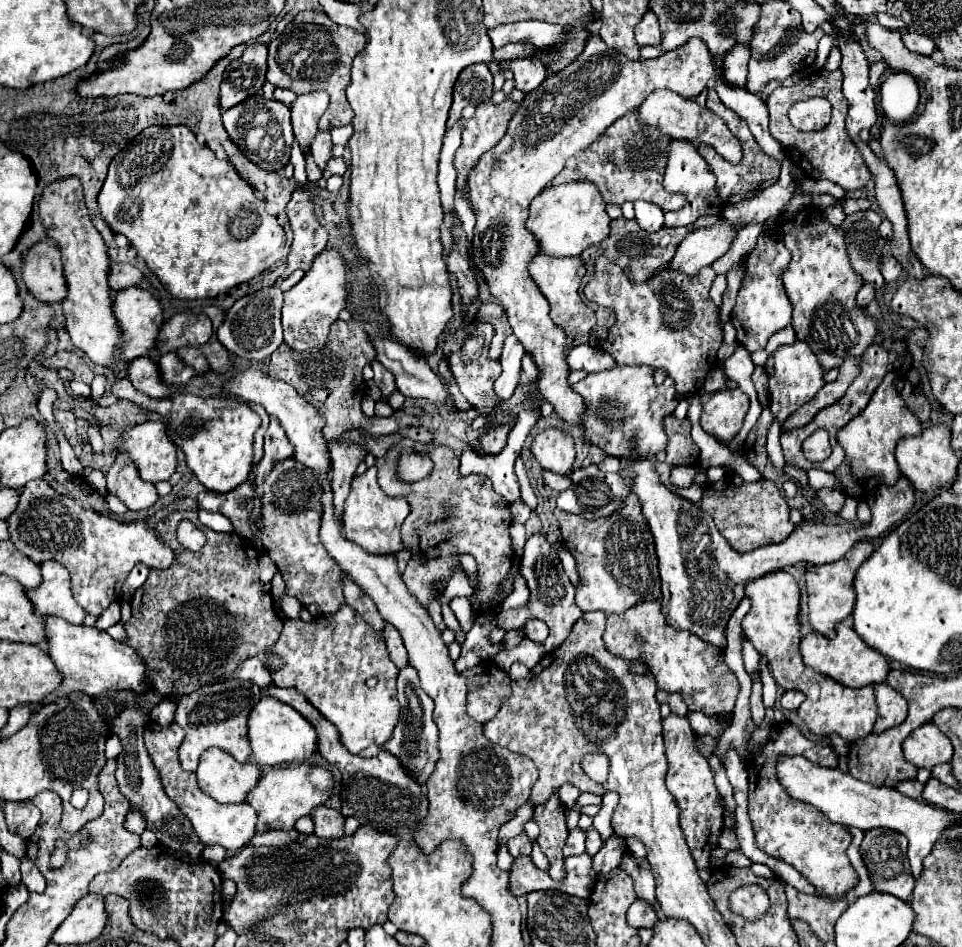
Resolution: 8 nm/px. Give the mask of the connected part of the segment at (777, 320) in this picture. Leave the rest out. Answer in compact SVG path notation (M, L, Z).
M760 235L756 247L744 257L744 281L738 291L738 301L732 311L732 325L736 327L738 341L748 349L764 349L770 335L792 323L792 303L782 285L782 273L790 263L790 251L780 237Z

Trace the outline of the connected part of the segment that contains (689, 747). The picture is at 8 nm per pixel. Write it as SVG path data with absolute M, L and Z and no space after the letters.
M670 713L662 721L662 727L664 727L662 735L666 745L666 757L668 757L666 785L668 791L676 797L676 803L682 811L682 831L686 835L686 843L692 851L692 857L698 869L704 869L710 865L710 853L718 847L718 837L724 827L724 809L720 805L720 795L716 791L714 775L708 765L708 759L700 755L694 747L694 731L690 727L690 721L686 717Z

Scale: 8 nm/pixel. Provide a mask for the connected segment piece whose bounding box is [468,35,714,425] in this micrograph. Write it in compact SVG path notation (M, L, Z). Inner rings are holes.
M594 35L586 41L584 51L572 65L546 77L538 89L524 95L506 135L480 157L470 173L470 201L478 211L476 235L470 247L472 261L486 275L490 293L502 303L514 335L526 353L534 357L542 373L538 379L540 393L568 425L580 423L586 409L580 395L576 395L568 383L570 371L564 357L564 331L550 319L550 305L528 275L528 263L540 253L536 237L526 229L530 201L552 183L574 153L588 149L606 127L628 111L638 109L652 91L670 89L682 97L696 97L712 77L712 55L700 39L690 39L684 47L656 59L632 61Z

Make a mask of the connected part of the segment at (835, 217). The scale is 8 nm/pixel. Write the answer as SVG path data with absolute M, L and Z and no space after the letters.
M840 203L834 205L834 207L826 207L826 209L824 209L824 215L826 215L826 219L828 219L832 225L836 225L836 227L844 221L844 211L842 211L842 205L840 205Z

